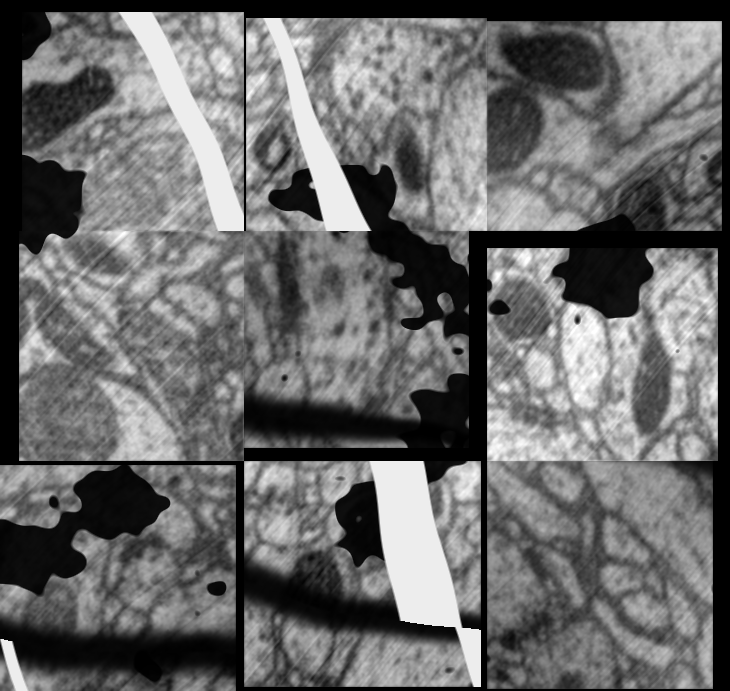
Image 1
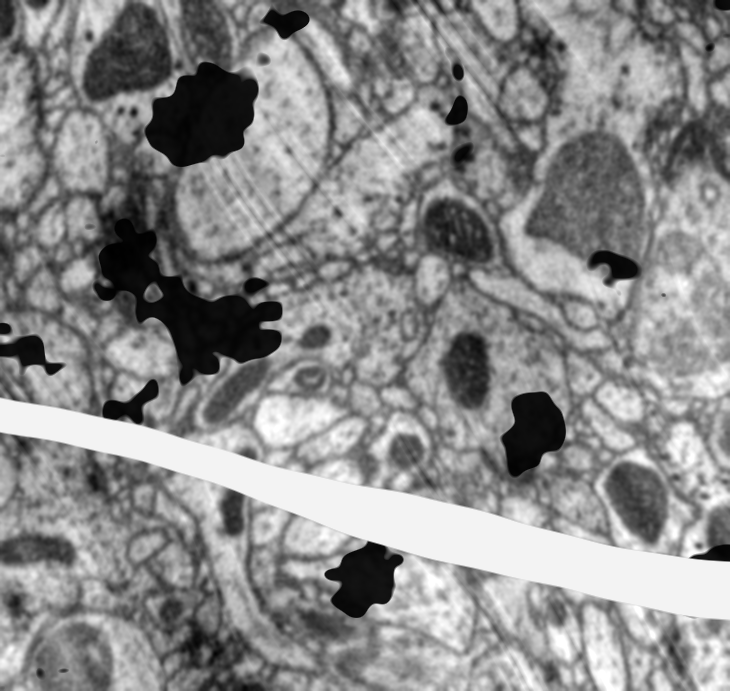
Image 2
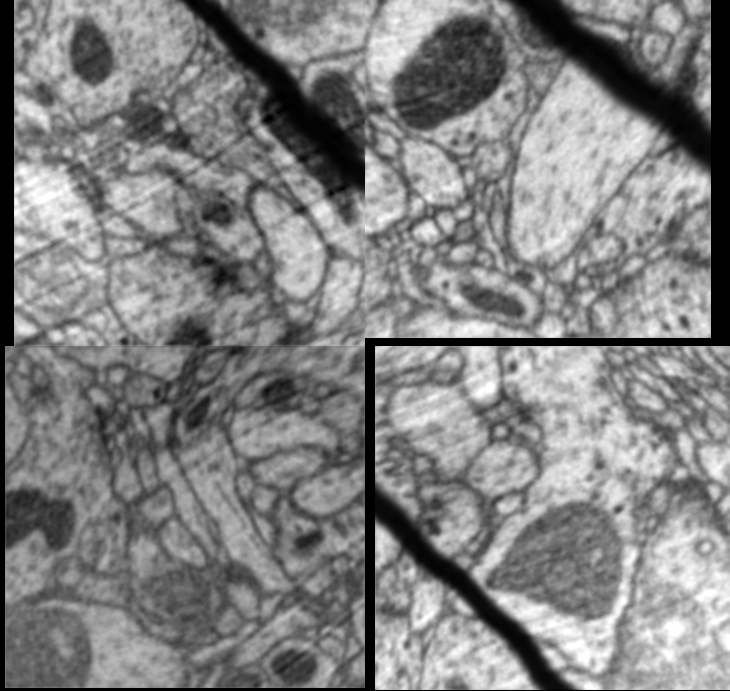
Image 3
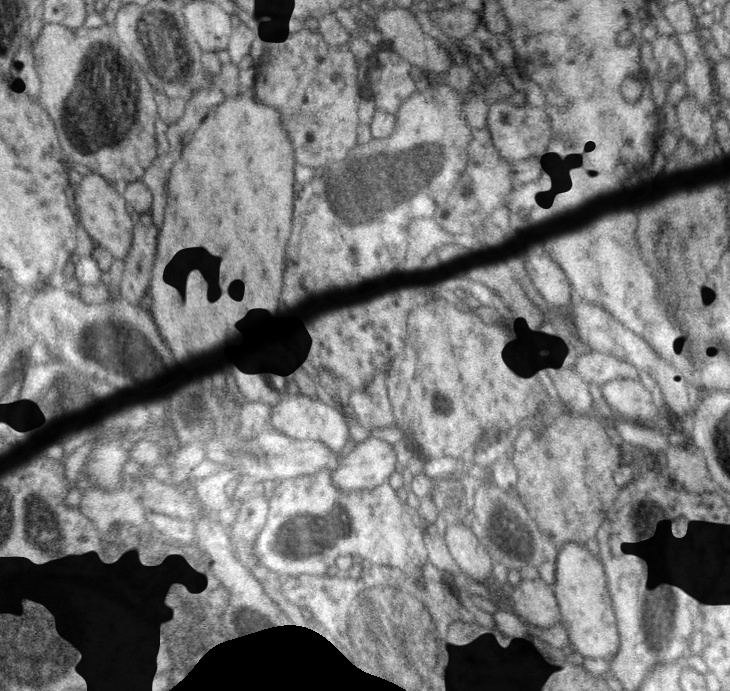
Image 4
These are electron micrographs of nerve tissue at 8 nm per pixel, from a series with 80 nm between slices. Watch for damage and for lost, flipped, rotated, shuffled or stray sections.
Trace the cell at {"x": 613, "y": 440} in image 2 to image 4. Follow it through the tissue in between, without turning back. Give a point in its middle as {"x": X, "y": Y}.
{"x": 574, "y": 392}

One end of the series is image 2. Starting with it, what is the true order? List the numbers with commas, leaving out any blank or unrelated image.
2, 3, 4, 1

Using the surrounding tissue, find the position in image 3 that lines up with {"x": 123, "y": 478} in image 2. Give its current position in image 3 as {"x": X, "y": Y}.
{"x": 126, "y": 431}

